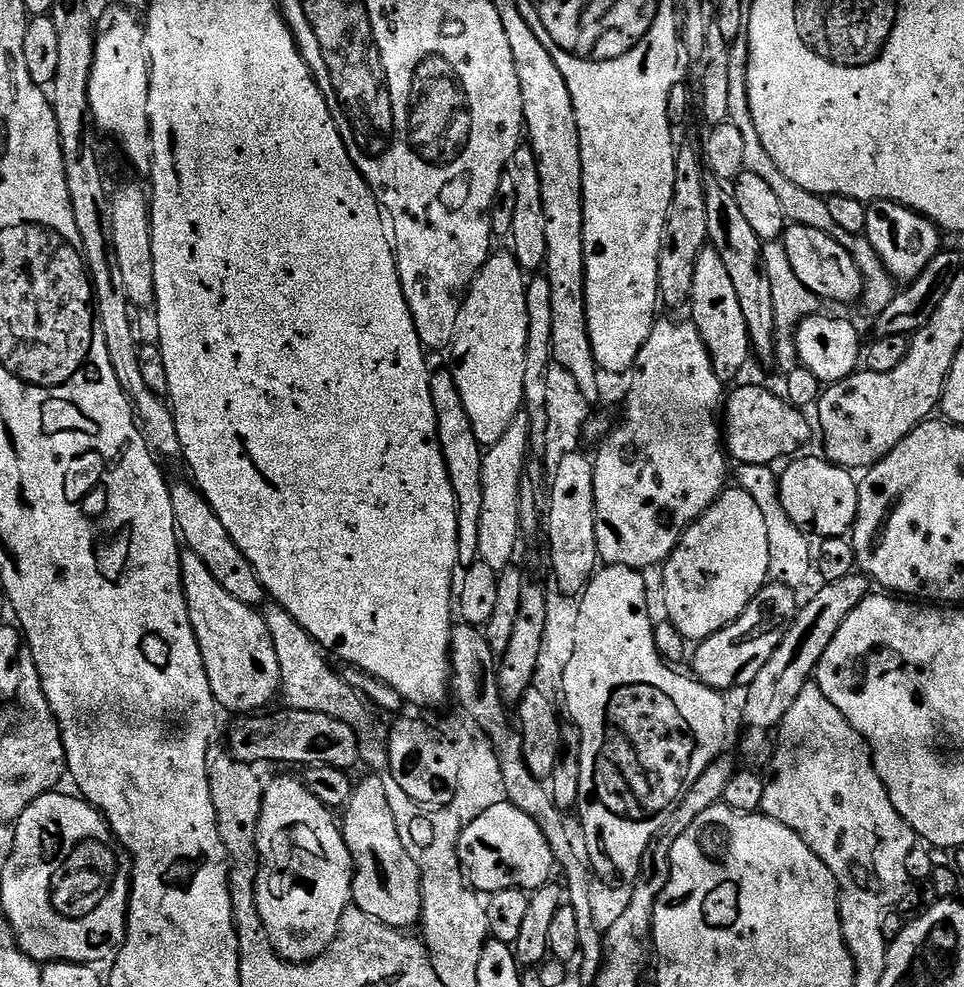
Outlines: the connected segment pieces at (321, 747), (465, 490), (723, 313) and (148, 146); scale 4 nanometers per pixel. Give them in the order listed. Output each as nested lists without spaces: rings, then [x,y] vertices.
[[[288,708],[284,712],[276,712],[273,716],[268,714],[252,714],[244,720],[232,732],[228,744],[233,760],[242,764],[261,766],[260,764],[305,764],[305,769],[313,768],[343,768],[352,770],[352,767],[361,763],[358,748],[358,738],[354,730],[343,722],[338,722],[329,715],[310,713],[305,710]]]
[[[451,371],[431,373],[430,398],[434,398],[434,414],[438,422],[440,449],[450,474],[450,486],[456,495],[456,517],[458,518],[458,561],[461,565],[477,563],[478,522],[482,518],[482,462],[484,452],[478,438],[474,438],[472,416],[466,414],[464,394],[458,390],[455,375]]]
[[[705,246],[702,254],[698,254],[698,262],[694,266],[691,308],[690,319],[702,334],[702,342],[706,346],[714,370],[721,380],[731,381],[731,376],[738,375],[748,364],[748,356],[750,357],[748,327],[746,317],[742,315],[742,306],[738,302],[738,293],[734,291],[734,281],[726,271],[722,258],[711,246]]]
[[[120,20],[113,28],[99,33],[94,54],[94,66],[90,76],[91,119],[101,133],[113,136],[120,143],[124,156],[137,168],[147,173],[152,167],[152,123],[148,117],[148,91],[150,90],[150,65],[148,63],[148,45],[146,32],[132,20]]]

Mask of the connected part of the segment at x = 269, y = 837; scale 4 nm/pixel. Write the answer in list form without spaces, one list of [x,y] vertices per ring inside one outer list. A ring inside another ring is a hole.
[[[284,776],[281,780],[274,781],[273,784],[269,783],[264,789],[264,805],[260,815],[260,825],[256,831],[256,850],[258,853],[258,879],[254,884],[256,889],[256,909],[260,915],[260,921],[264,924],[264,933],[268,936],[268,941],[272,943],[272,948],[289,964],[307,964],[309,960],[317,960],[318,957],[324,955],[340,934],[342,914],[353,903],[352,874],[354,865],[352,855],[344,841],[344,833],[337,817],[335,820],[332,816],[335,816],[333,809],[328,808],[322,802],[318,802],[318,798],[314,798],[314,794],[309,790],[307,783],[303,779],[291,780],[290,777]]]

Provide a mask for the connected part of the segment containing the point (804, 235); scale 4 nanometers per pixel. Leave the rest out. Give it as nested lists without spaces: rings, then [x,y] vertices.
[[[789,223],[784,229],[782,245],[786,262],[798,274],[798,282],[806,286],[821,301],[833,300],[836,304],[852,304],[864,295],[864,279],[858,270],[856,260],[850,253],[822,230],[812,229],[802,223]]]

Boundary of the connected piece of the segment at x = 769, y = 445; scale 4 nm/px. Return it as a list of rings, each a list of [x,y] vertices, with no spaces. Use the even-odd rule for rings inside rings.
[[[744,384],[733,392],[731,389],[722,405],[722,439],[727,455],[736,464],[754,466],[772,466],[783,456],[795,457],[801,451],[799,448],[811,438],[812,432],[814,436],[813,425],[811,428],[804,416],[807,415],[789,404],[783,395],[775,396],[760,384]]]

